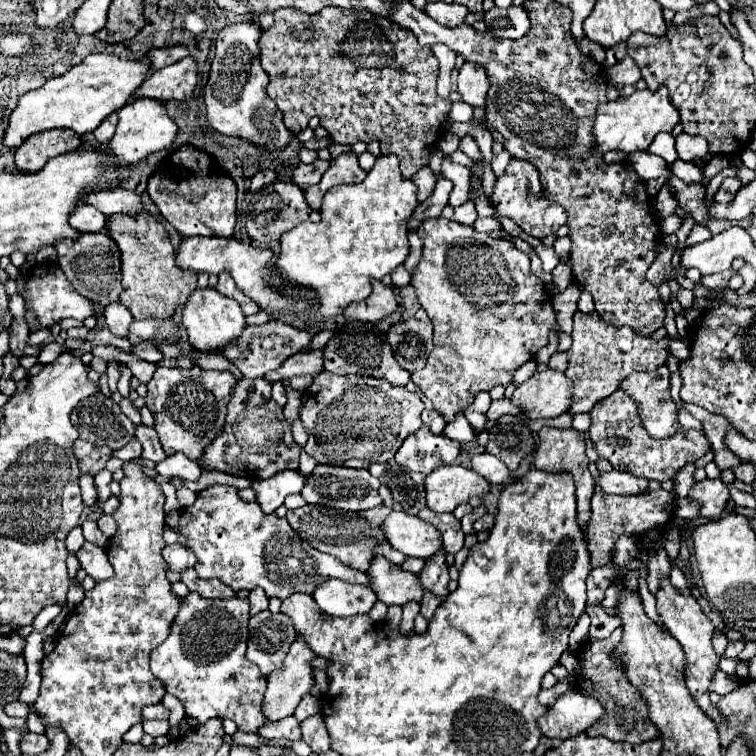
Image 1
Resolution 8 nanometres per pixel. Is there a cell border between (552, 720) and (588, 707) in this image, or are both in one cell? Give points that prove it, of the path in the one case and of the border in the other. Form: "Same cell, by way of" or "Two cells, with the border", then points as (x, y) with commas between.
Same cell, by way of (569, 709)

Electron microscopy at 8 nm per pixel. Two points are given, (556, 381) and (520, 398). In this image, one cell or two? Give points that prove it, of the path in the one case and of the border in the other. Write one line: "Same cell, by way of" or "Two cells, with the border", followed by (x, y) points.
Same cell, by way of (532, 399)

